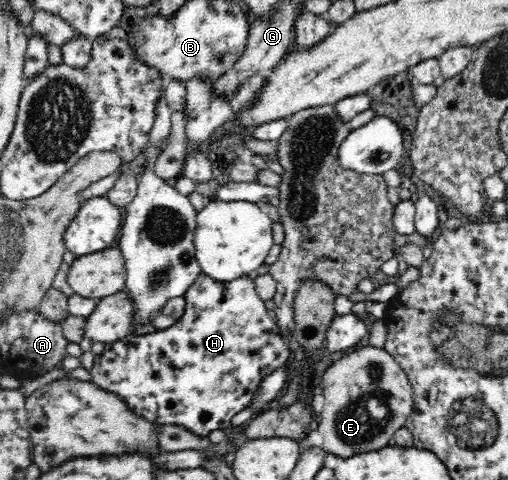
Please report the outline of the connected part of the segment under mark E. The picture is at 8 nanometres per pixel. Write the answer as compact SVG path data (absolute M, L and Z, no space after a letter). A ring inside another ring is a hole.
M364 346L334 361L322 374L322 386L324 408L317 418L315 438L326 452L342 458L384 448L391 443L394 432L412 415L413 395L407 374L385 348Z

